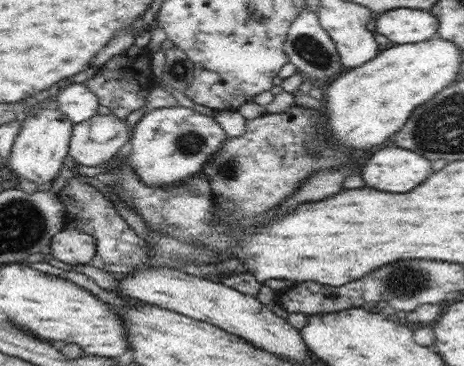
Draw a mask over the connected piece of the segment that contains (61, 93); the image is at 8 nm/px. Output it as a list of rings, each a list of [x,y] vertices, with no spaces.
[[[73,83],[57,91],[57,108],[74,124],[84,122],[97,114],[100,104],[95,93],[83,83]]]

